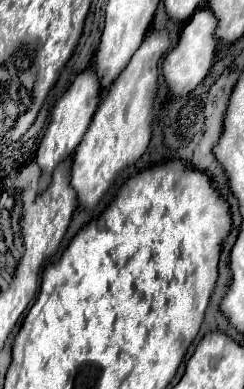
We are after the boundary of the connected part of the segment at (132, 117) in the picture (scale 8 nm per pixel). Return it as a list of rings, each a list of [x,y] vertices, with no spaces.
[[[150,30],[142,46],[134,52],[128,66],[104,92],[102,102],[92,116],[92,122],[76,148],[72,162],[72,188],[78,194],[82,208],[94,208],[104,192],[112,186],[114,178],[132,162],[136,162],[148,148],[152,134],[152,106],[158,92],[158,64],[170,50],[168,30]]]

